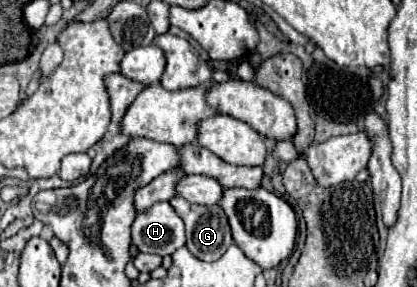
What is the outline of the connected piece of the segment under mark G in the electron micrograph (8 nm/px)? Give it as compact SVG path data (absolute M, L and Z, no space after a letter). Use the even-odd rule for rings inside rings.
M173 197L171 207L175 209L175 213L183 219L185 229L187 229L187 249L191 251L191 255L195 255L201 261L217 261L219 257L223 257L223 253L227 251L227 247L233 243L231 231L229 231L229 223L225 217L225 211L219 205L211 205L209 209L205 205L195 205L185 201L183 197Z

